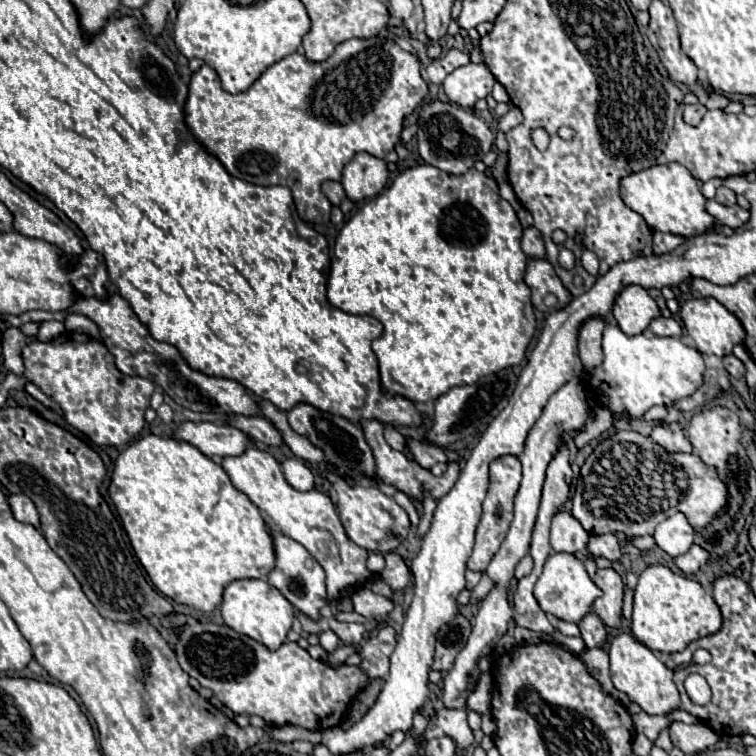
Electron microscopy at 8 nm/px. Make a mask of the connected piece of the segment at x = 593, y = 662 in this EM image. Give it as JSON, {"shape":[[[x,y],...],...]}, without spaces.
{"shape":[[[586,648],[584,654],[582,654],[582,662],[588,666],[590,674],[600,682],[600,686],[602,686],[602,690],[604,690],[606,694],[610,694],[612,698],[616,698],[616,700],[618,700],[620,704],[624,704],[624,706],[630,704],[628,696],[626,696],[624,692],[616,690],[616,688],[612,686],[612,682],[610,682],[608,654],[606,654],[604,648]]]}

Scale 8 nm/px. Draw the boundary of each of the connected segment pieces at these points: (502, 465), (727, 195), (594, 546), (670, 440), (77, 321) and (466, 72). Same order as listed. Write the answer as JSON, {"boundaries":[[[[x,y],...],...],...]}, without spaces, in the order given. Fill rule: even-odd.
{"boundaries":[[[[500,456],[496,460],[490,462],[490,486],[486,492],[486,500],[482,506],[482,518],[478,522],[476,528],[476,544],[472,550],[472,556],[468,560],[468,568],[474,572],[484,572],[486,566],[490,564],[490,560],[494,558],[494,554],[498,552],[502,538],[506,538],[506,530],[510,528],[512,522],[512,506],[514,506],[514,496],[518,492],[520,480],[522,480],[522,470],[518,466],[518,458],[516,456]]],[[[720,186],[720,188],[716,190],[714,200],[716,200],[718,204],[724,204],[724,206],[734,206],[734,204],[736,204],[736,194],[734,194],[730,188]]],[[[602,534],[602,536],[590,536],[588,542],[588,550],[592,556],[604,556],[612,562],[620,560],[622,552],[620,552],[620,544],[612,534]]],[[[670,422],[666,426],[662,426],[662,424],[654,426],[650,438],[670,452],[692,452],[692,444],[690,444],[688,436],[684,434],[680,422]]],[[[66,314],[64,326],[66,326],[66,330],[70,330],[70,332],[84,332],[84,334],[90,334],[92,338],[100,338],[96,324],[90,322],[90,318],[86,318],[86,316],[82,316],[82,314]]],[[[470,62],[450,72],[442,82],[442,88],[452,102],[464,108],[472,108],[476,100],[486,98],[492,92],[494,82],[496,80],[492,72],[484,64]]]]}

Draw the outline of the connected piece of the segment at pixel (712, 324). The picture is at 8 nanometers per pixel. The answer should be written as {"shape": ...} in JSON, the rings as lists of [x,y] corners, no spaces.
{"shape":[[[690,298],[680,308],[680,318],[684,322],[686,332],[694,338],[696,348],[702,354],[714,354],[714,356],[726,356],[732,352],[736,344],[744,342],[744,330],[742,324],[734,314],[730,314],[716,298]]]}

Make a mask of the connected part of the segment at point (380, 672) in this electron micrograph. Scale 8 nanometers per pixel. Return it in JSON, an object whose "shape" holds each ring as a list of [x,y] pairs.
{"shape":[[[392,626],[378,628],[362,644],[364,646],[358,648],[358,652],[364,656],[364,660],[360,664],[362,670],[370,676],[370,680],[384,678],[388,674],[390,654],[394,652],[394,646],[396,646],[396,632],[394,632],[394,628]]]}

